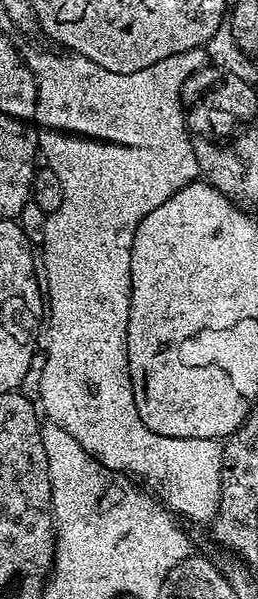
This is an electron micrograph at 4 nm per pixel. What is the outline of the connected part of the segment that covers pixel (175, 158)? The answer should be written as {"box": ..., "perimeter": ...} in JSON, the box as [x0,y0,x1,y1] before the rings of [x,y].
{"box":[31,51,225,523],"perimeter":[[[69,51],[64,55],[66,57],[56,57],[53,53],[41,53],[34,61],[31,61],[33,75],[37,82],[35,125],[39,153],[44,164],[53,169],[55,175],[59,175],[59,183],[63,183],[63,203],[57,210],[46,216],[43,234],[43,242],[45,241],[43,285],[47,290],[49,342],[45,345],[45,366],[41,369],[41,401],[39,400],[39,405],[44,416],[46,413],[49,416],[46,418],[52,424],[63,427],[63,431],[72,435],[100,465],[112,469],[114,473],[132,475],[134,478],[142,477],[143,480],[150,481],[155,488],[162,489],[166,493],[163,501],[170,510],[178,514],[181,512],[183,516],[191,517],[195,521],[209,523],[216,517],[217,508],[221,502],[221,466],[225,464],[225,450],[222,442],[217,439],[179,439],[151,431],[143,423],[143,419],[135,407],[135,395],[131,387],[129,360],[127,359],[127,323],[129,322],[129,300],[131,299],[131,251],[133,250],[135,231],[139,227],[139,223],[143,223],[143,219],[147,215],[151,215],[151,211],[155,211],[155,207],[159,207],[159,203],[167,203],[167,199],[171,199],[171,195],[175,195],[175,191],[187,187],[199,177],[193,141],[190,130],[187,128],[187,117],[183,112],[181,99],[181,88],[186,79],[186,74],[181,73],[182,58],[180,56],[168,57],[159,63],[151,63],[151,67],[143,67],[139,71],[116,73],[99,67],[99,63],[87,59],[79,53]]]}

